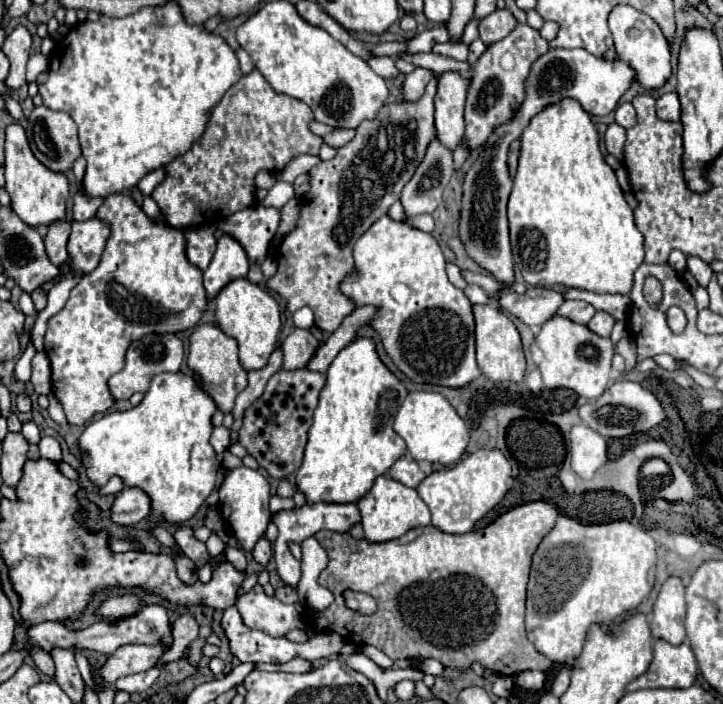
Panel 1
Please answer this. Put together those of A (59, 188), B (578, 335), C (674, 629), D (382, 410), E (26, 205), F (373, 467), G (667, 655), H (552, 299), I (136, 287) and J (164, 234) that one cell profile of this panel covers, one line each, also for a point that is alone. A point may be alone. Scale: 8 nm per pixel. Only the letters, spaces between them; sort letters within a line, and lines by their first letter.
A E
B
C
D F
G
H
I J

